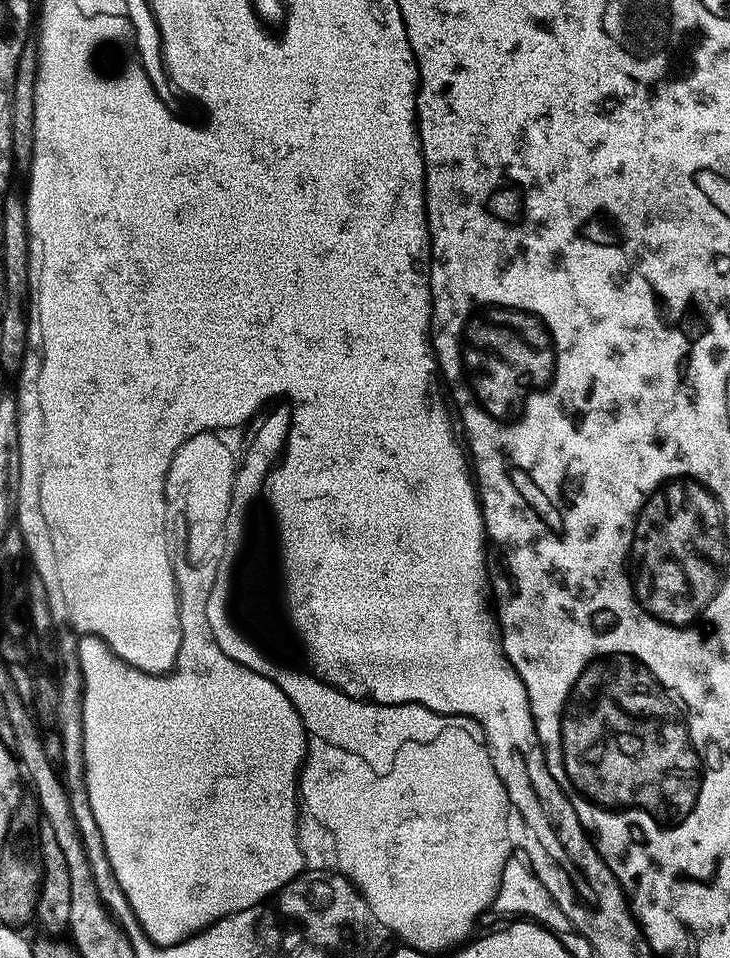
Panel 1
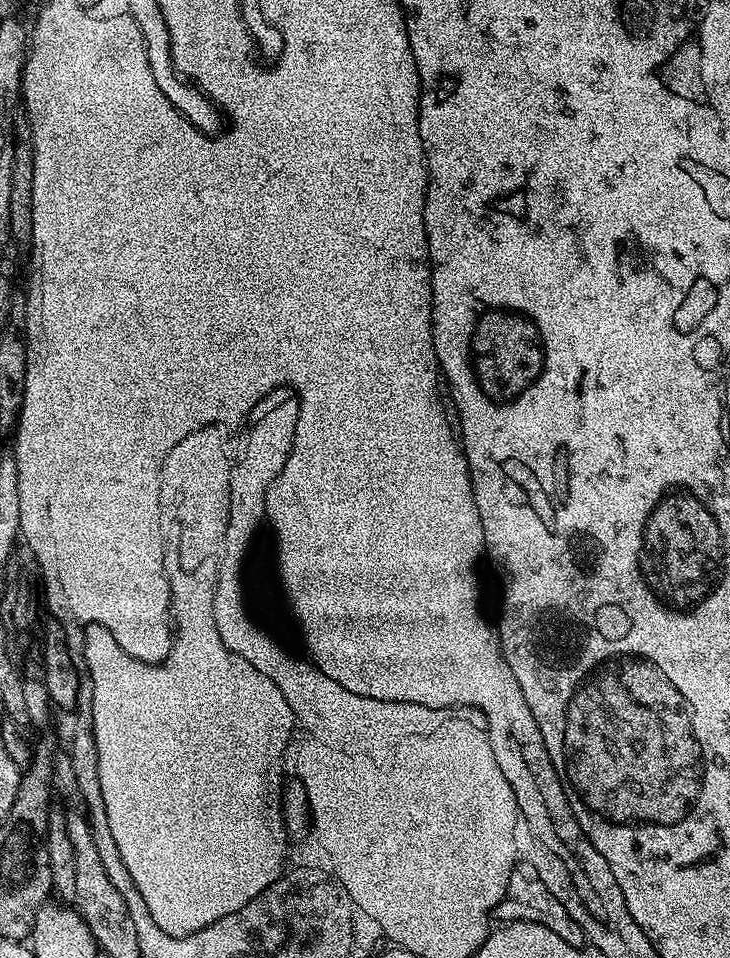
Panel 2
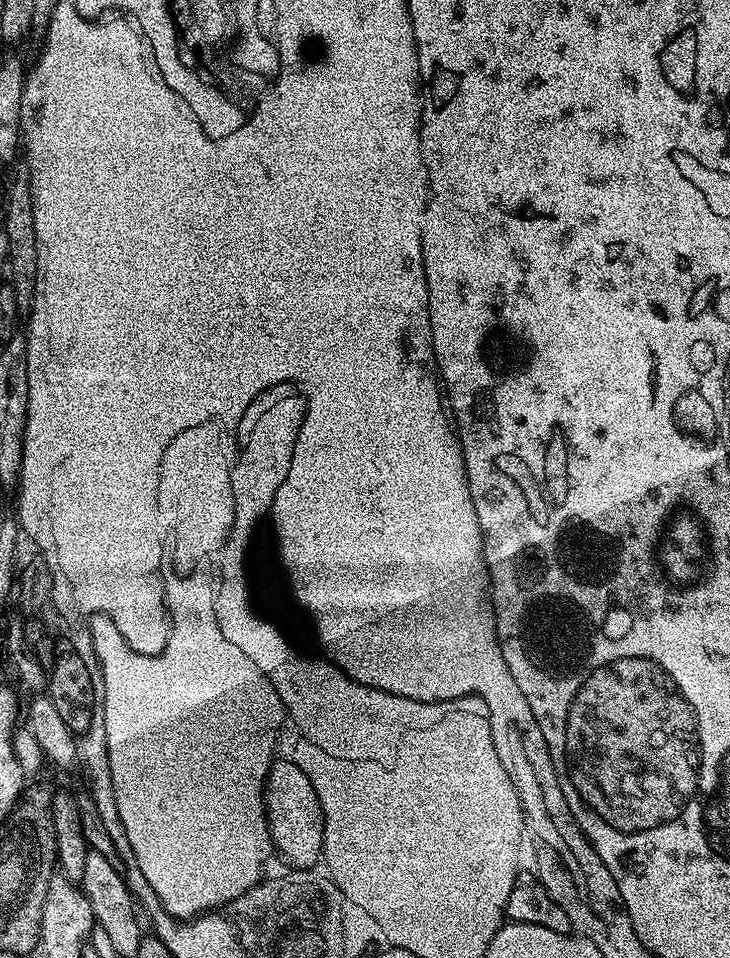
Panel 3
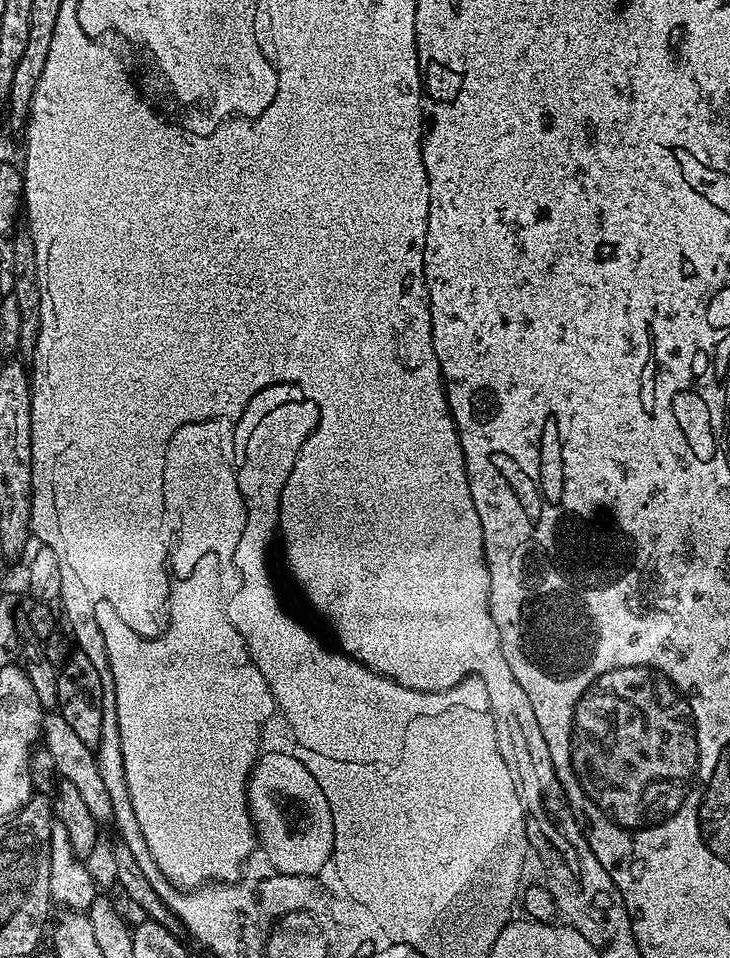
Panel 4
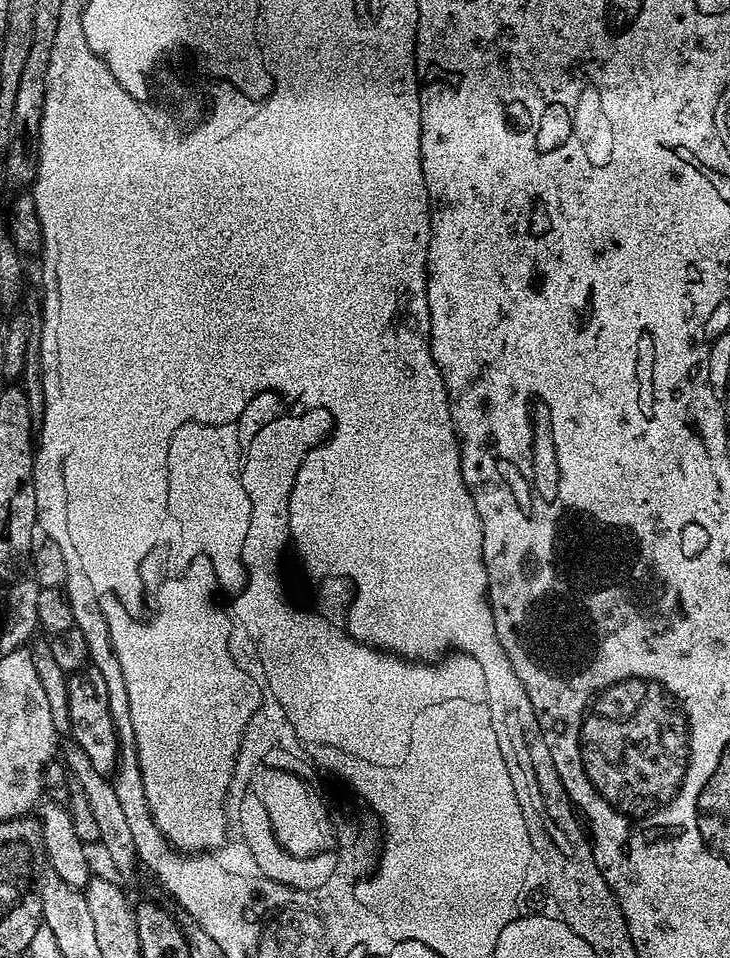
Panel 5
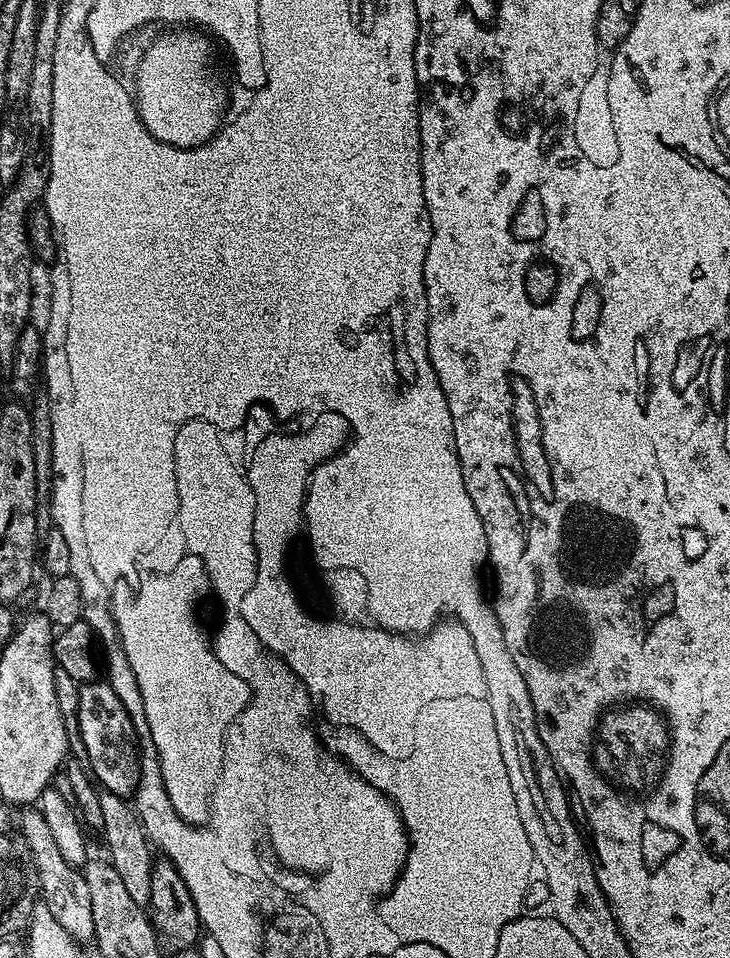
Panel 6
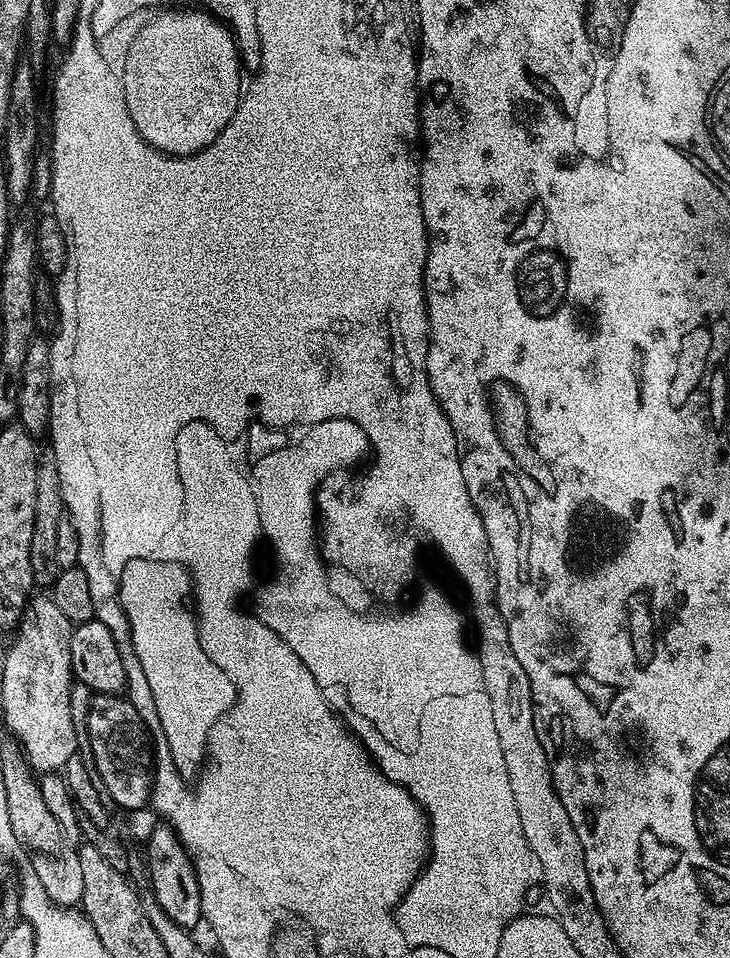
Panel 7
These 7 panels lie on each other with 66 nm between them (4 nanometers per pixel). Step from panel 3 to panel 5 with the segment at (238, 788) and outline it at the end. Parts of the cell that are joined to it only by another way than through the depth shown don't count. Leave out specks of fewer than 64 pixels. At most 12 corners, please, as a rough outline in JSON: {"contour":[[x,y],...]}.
{"contour":[[196,560],[160,620],[104,600],[148,800],[187,848],[259,702]]}

